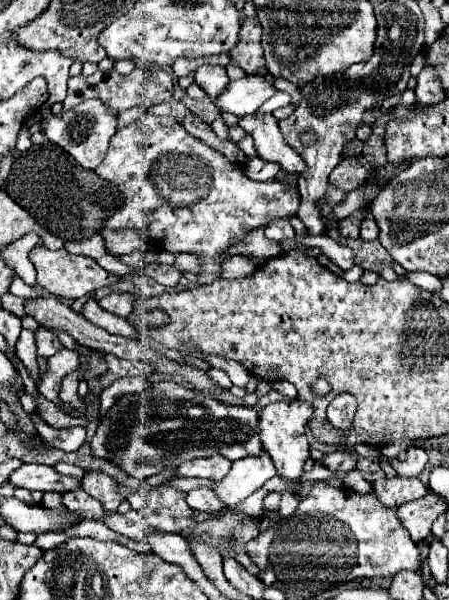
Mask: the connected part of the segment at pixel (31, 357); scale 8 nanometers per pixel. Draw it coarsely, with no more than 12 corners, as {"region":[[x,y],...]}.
{"region":[[21,331],[17,341],[17,357],[37,385],[39,365],[33,333]]}

